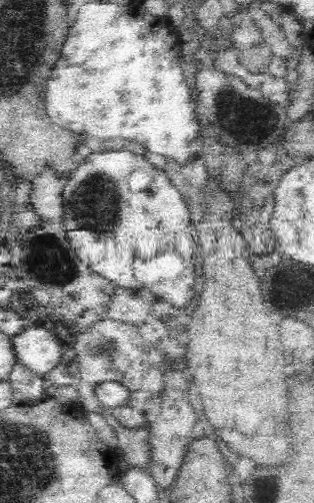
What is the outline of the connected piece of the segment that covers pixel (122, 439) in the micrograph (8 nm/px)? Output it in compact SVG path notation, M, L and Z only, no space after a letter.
M104 412L103 417L108 425L116 433L118 438L117 455L120 462L133 467L145 467L149 464L149 437L150 428L126 428L123 427L118 419L110 412Z

